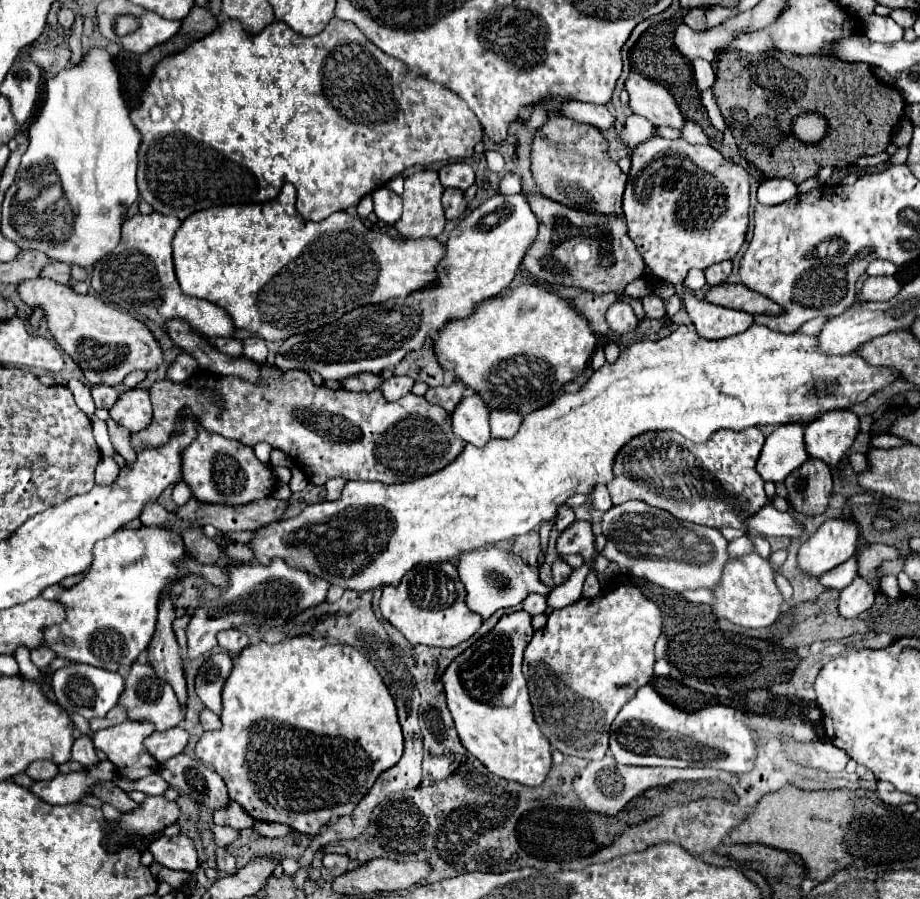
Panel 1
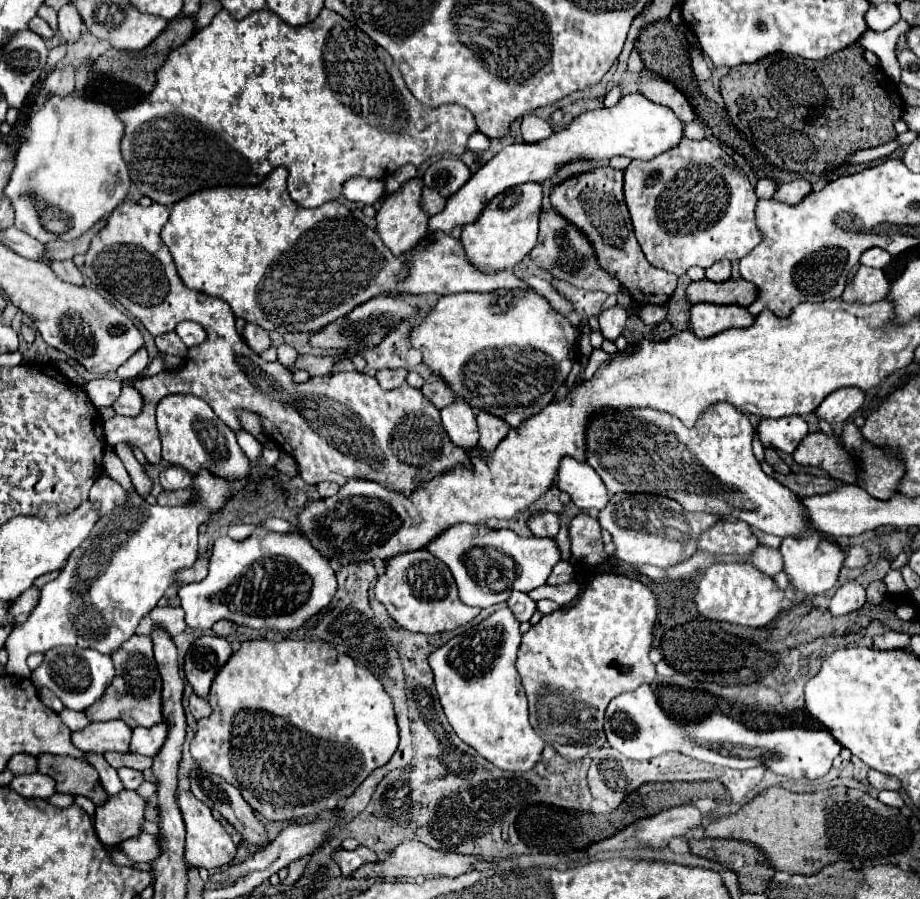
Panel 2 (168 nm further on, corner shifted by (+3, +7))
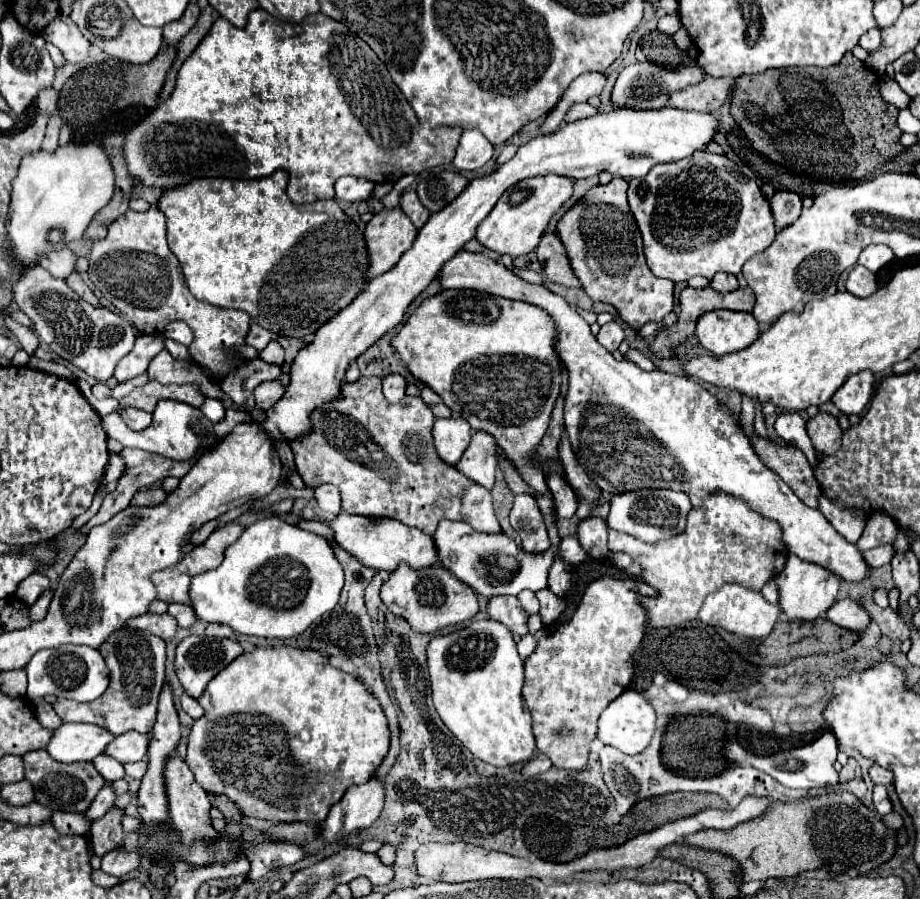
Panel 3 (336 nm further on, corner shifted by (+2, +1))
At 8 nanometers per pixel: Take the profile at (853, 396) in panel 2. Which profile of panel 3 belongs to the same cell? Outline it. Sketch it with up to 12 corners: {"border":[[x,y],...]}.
{"border":[[869,371],[855,373],[837,389],[841,413],[861,413],[871,399]]}

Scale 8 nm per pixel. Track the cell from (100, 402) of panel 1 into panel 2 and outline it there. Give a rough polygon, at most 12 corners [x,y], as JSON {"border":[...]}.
{"border":[[92,379],[84,393],[96,407],[108,407],[118,399],[122,383]]}

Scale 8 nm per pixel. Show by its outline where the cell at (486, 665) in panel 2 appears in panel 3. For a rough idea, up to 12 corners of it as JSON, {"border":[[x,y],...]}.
{"border":[[483,619],[427,645],[433,705],[481,761],[533,757],[523,661]]}

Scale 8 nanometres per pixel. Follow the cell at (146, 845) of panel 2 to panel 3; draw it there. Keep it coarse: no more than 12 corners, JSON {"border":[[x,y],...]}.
{"border":[[109,851],[101,871],[123,877],[141,863],[137,853]]}

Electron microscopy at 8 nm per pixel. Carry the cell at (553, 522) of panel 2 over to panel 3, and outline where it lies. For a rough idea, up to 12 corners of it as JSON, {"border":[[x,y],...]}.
{"border":[[517,495],[511,525],[525,553],[549,549],[547,527],[537,501]]}

